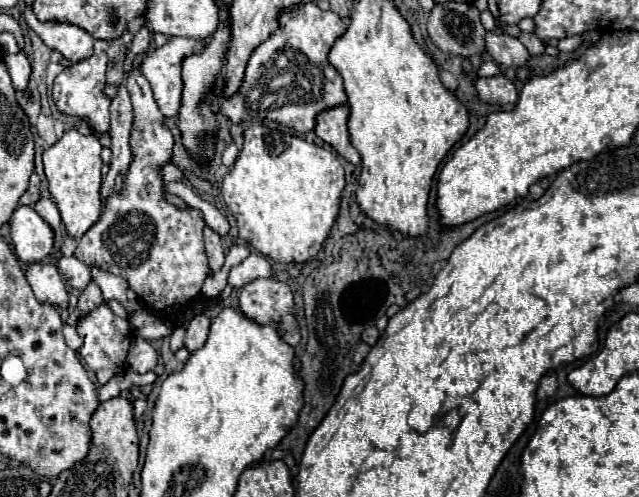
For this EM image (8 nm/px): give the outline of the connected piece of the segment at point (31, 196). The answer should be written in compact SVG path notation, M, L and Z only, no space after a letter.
M34 173L30 177L30 187L28 191L20 197L20 205L34 205L40 199L40 177Z

